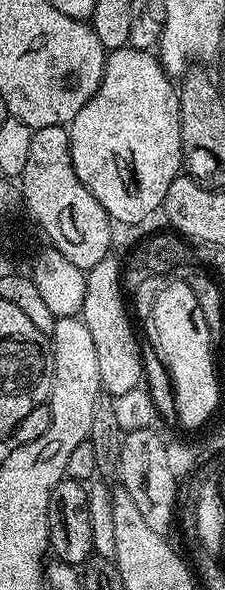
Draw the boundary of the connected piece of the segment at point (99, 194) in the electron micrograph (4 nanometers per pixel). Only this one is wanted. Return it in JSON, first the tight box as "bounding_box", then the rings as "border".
{"bounding_box":[69,45,184,224],"border":[[[128,45],[107,55],[107,64],[103,66],[101,85],[97,89],[97,93],[93,93],[93,97],[87,102],[85,109],[81,109],[81,113],[77,113],[77,117],[73,117],[73,121],[69,125],[69,134],[71,136],[73,169],[77,169],[77,177],[81,177],[81,185],[85,185],[85,189],[89,189],[89,193],[93,193],[93,197],[97,197],[97,201],[101,201],[105,213],[116,224],[145,222],[154,211],[158,212],[162,208],[165,201],[165,193],[169,193],[169,185],[173,185],[173,181],[180,178],[184,162],[181,121],[179,120],[179,93],[172,76],[164,71],[163,64],[150,51],[138,51],[136,47]]]}

